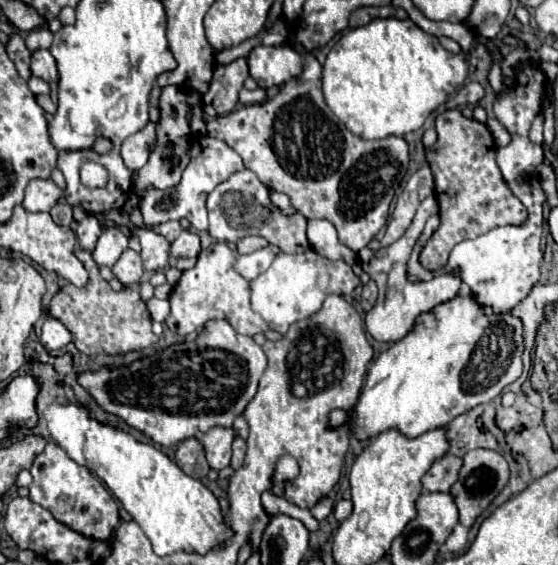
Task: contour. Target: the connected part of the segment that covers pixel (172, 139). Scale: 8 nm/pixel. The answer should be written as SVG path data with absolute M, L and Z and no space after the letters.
M163 87L159 97L159 121L157 121L157 143L149 155L147 165L137 171L135 195L143 197L149 187L169 189L181 181L181 173L189 165L189 147L191 147L191 129L187 123L187 95L181 89Z

